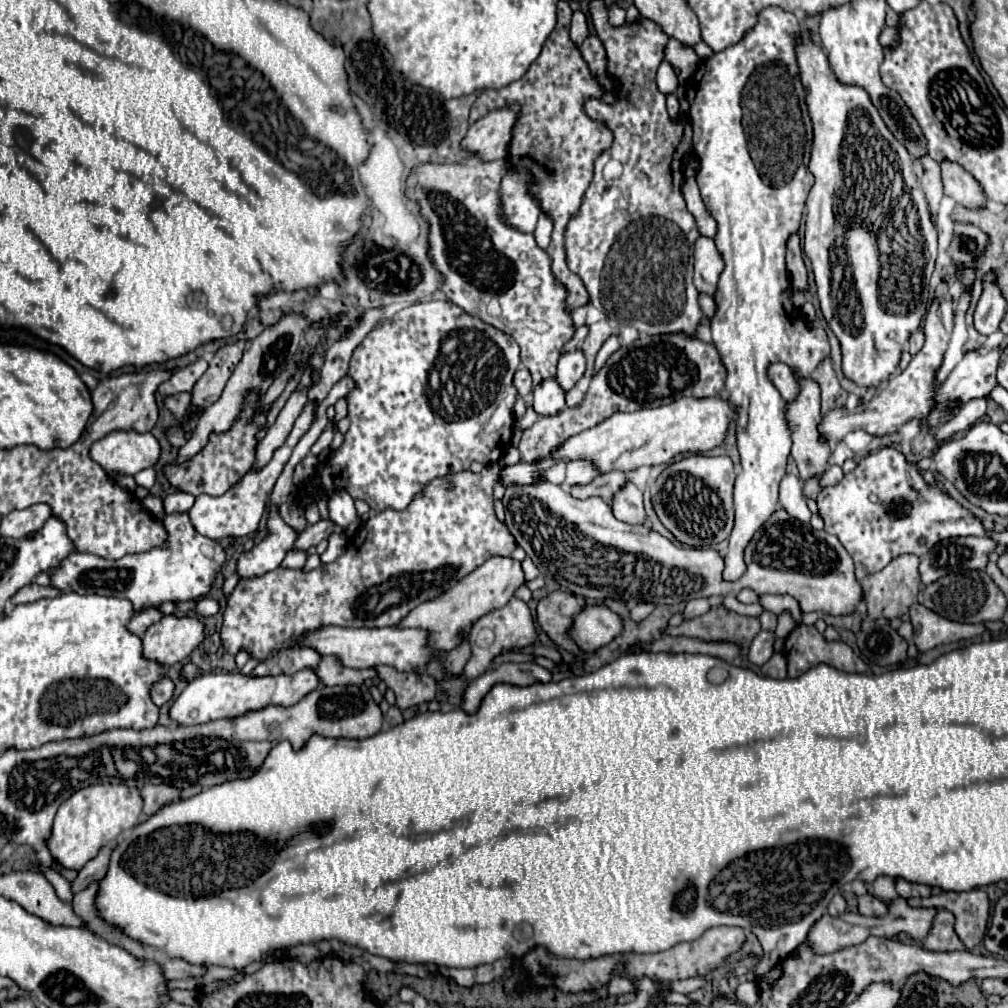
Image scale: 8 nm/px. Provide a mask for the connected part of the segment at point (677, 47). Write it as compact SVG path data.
M668 40L666 56L664 56L674 68L679 69L678 81L681 86L690 81L699 68L701 59L692 48L682 48L680 40Z

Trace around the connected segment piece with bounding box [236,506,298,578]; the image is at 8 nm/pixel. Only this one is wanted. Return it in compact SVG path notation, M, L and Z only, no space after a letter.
M278 506L268 508L266 526L268 526L266 538L260 544L256 544L250 552L240 554L236 562L236 572L240 578L264 576L266 572L272 572L292 550L298 534L282 520L282 516L278 514Z

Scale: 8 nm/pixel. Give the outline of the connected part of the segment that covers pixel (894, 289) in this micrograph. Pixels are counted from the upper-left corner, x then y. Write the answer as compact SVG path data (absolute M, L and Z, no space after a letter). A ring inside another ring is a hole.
M810 36L802 38L796 44L796 56L798 56L798 66L800 66L800 78L806 90L806 104L808 104L808 112L810 118L814 122L814 144L812 144L812 158L810 158L810 172L814 174L816 182L808 194L806 200L806 238L804 238L804 252L812 262L812 270L814 270L814 278L816 278L816 286L818 286L818 298L820 298L820 308L822 314L828 322L828 326L832 328L832 332L836 334L836 338L840 340L842 346L842 372L846 378L850 378L852 382L856 382L858 386L878 386L884 378L888 378L900 362L900 354L902 354L902 346L908 340L908 336L918 330L922 316L926 314L928 308L928 298L930 298L930 278L934 272L934 262L936 262L936 248L938 248L938 234L936 228L930 220L930 212L926 206L926 198L924 192L918 184L916 172L912 168L912 156L908 154L908 150L894 138L894 134L886 128L884 120L880 118L880 112L874 108L868 92L860 86L850 86L850 84L842 84L832 68L830 68L830 60L822 48L822 44L816 44Z

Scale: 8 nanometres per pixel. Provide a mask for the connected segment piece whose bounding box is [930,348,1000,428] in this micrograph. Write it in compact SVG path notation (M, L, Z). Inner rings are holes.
M998 348L992 350L992 352L988 352L988 354L984 354L984 356L978 354L978 352L966 352L964 358L962 358L962 362L952 370L952 374L948 376L948 380L946 380L946 382L942 384L942 388L938 390L938 408L934 408L934 412L930 412L930 428L938 428L938 426L946 424L948 420L952 420L952 418L966 406L968 400L972 400L972 398L986 398L986 396L998 386L998 382L996 382L998 360L1000 360L1000 350L998 350ZM950 400L958 400L958 412L950 412L950 416L946 416L946 404L950 404Z

